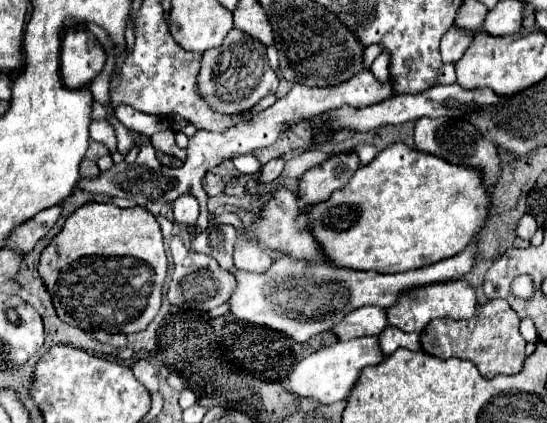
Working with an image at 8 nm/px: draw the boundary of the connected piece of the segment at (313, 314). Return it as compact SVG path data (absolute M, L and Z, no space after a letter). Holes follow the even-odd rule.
M474 243L468 245L462 253L438 261L434 265L396 273L396 275L382 275L376 271L357 271L337 266L318 265L308 261L290 259L282 255L272 263L272 267L258 275L248 271L238 271L238 289L230 297L230 311L244 321L264 325L288 335L294 341L308 341L312 335L332 329L344 315L354 309L366 305L390 307L396 303L396 295L404 289L416 285L428 285L436 281L460 279L468 273L474 265ZM324 305L324 311L322 311Z

